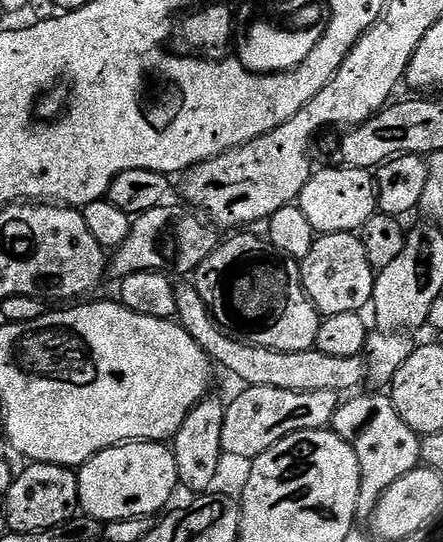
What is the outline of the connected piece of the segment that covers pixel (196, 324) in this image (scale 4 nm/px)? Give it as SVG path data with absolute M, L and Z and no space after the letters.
M182 283L176 285L178 307L176 317L184 330L191 335L194 343L202 347L204 352L217 366L220 365L228 373L233 373L245 386L278 387L282 391L298 391L313 393L314 391L330 391L337 395L348 395L361 384L365 384L368 376L368 362L363 356L341 359L338 355L326 355L315 347L306 351L274 351L257 345L247 345L221 329L220 324L212 317L212 310L196 290L195 284Z

